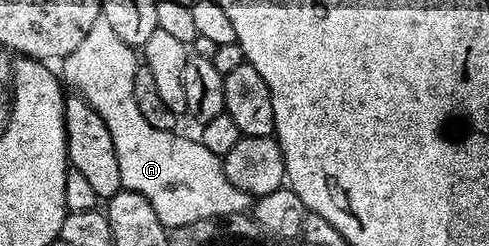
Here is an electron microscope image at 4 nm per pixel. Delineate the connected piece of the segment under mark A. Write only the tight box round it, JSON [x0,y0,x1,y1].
[60,19,252,230]

